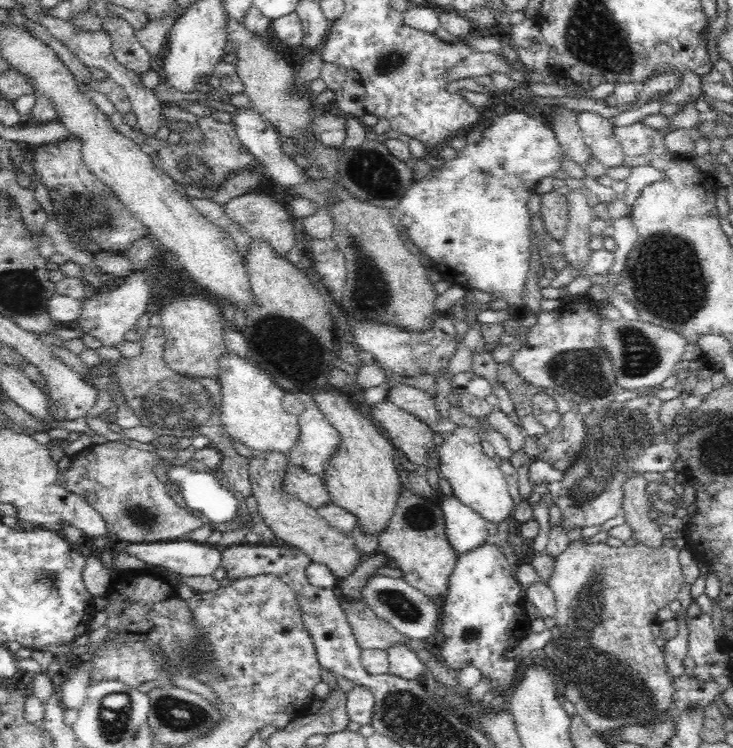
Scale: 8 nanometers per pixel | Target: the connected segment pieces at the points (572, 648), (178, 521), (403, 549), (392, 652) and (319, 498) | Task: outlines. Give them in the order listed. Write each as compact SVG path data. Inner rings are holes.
M582 538L571 542L555 560L547 583L555 596L555 627L551 628L550 642L543 649L560 672L564 698L574 704L584 725L593 731L604 732L624 724L646 723L671 706L674 688L667 678L663 652L654 643L652 632L658 610L678 599L684 582L678 553L678 548L663 544L659 547L642 543L612 547L604 542L588 543Z
M116 441L92 444L71 459L71 466L59 472L57 484L83 498L106 522L112 536L120 536L119 540L128 540L128 543L180 541L184 534L209 524L198 513L174 502L166 481L156 478L153 472L160 458L151 452Z
M409 489L399 492L394 515L391 516L382 534L379 534L379 548L391 560L391 564L403 572L403 579L414 589L420 590L431 599L440 600L446 594L450 576L458 561L447 544L446 520L439 503L416 496Z
M392 643L390 647L387 647L386 652L388 653L390 674L423 682L426 664L408 643Z
M289 464L285 484L285 490L307 506L318 509L333 503L326 491L324 476L309 474L301 467Z

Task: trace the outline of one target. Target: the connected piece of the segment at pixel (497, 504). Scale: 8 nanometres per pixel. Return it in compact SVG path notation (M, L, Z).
M456 424L446 435L446 442L440 446L440 476L448 478L458 501L480 514L484 520L500 526L515 510L515 503L502 470L492 458L485 456L481 442L480 434L472 426Z

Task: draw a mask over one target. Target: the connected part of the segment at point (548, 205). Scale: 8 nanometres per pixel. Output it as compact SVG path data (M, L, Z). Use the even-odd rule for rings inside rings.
M554 190L541 194L542 208L538 212L552 238L562 242L568 226L566 198Z

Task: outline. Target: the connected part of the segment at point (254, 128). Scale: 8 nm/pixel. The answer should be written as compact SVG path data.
M252 108L238 110L232 118L237 134L245 147L267 168L267 176L279 187L287 187L311 181L302 167L296 165L280 149L279 134L274 126L264 122Z

